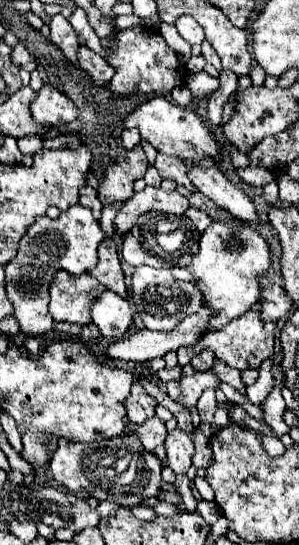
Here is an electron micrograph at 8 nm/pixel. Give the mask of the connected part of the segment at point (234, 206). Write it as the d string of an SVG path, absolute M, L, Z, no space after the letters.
M203 161L203 165L189 165L189 177L195 183L195 187L215 201L221 209L229 211L235 219L245 221L245 223L259 223L259 215L255 211L253 201L239 189L235 187L213 161Z

